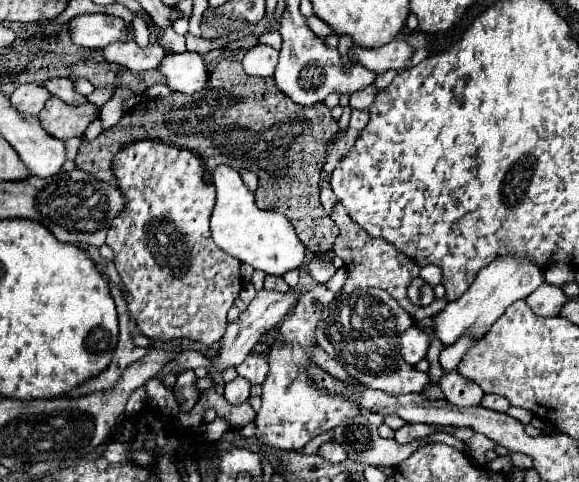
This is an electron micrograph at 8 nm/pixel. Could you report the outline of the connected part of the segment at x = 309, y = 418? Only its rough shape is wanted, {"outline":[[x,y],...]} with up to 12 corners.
{"outline":[[316,285],[270,347],[256,441],[300,451],[358,415],[320,395],[312,363],[312,329],[334,299]]}

